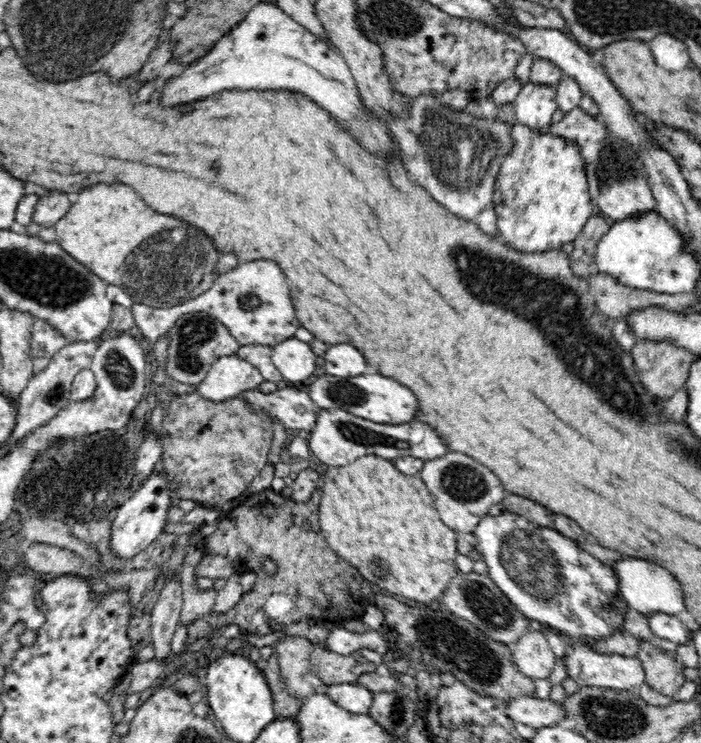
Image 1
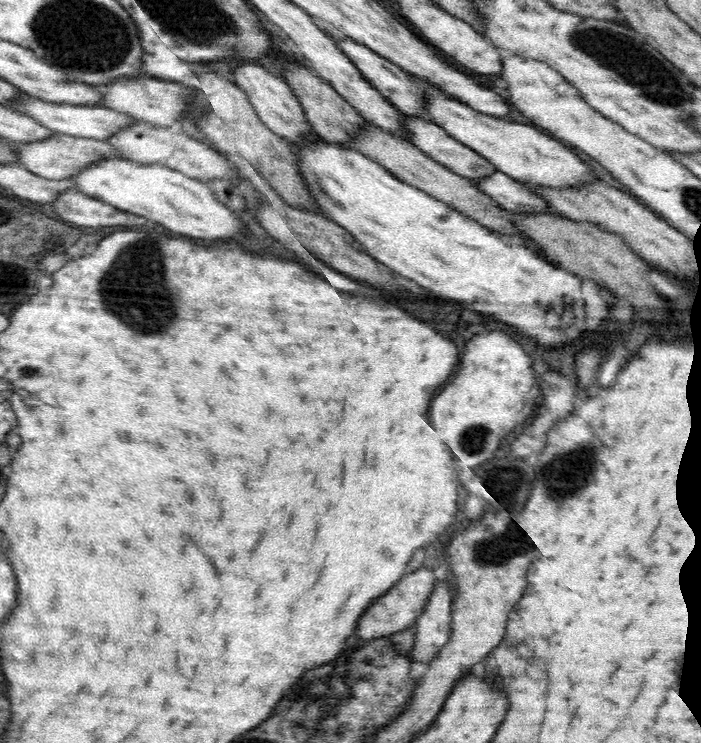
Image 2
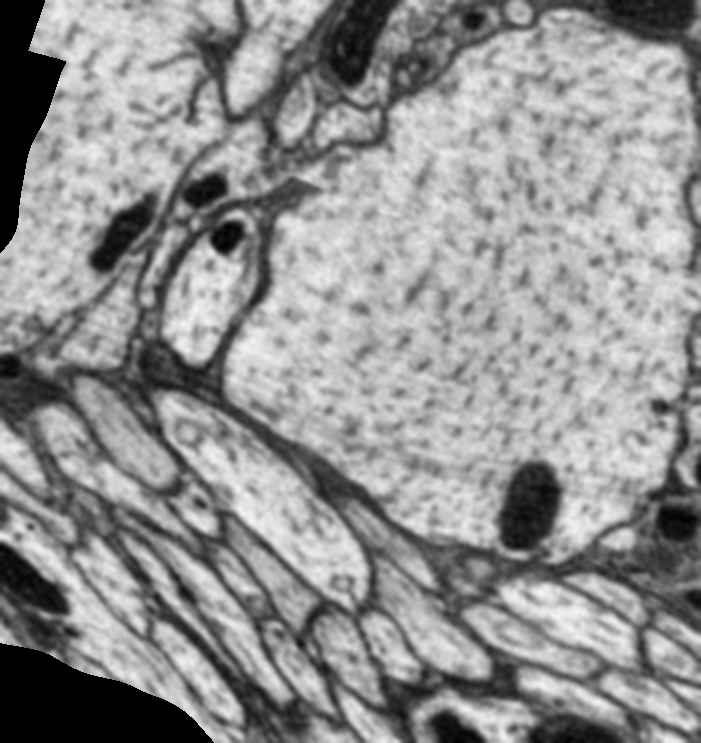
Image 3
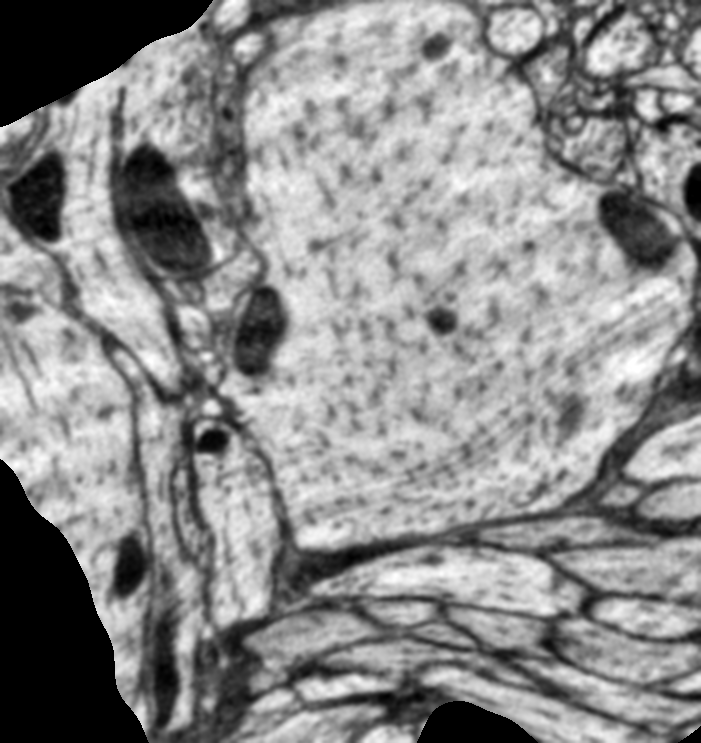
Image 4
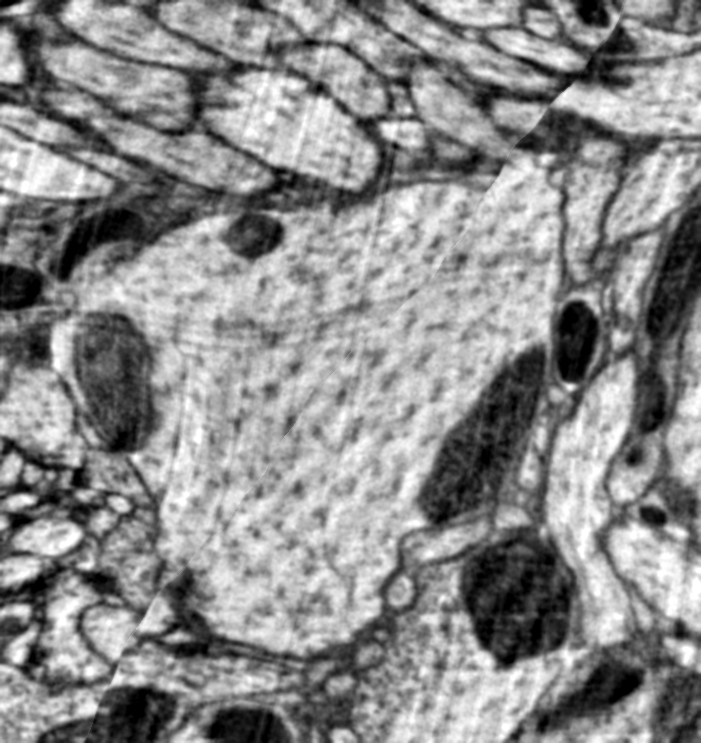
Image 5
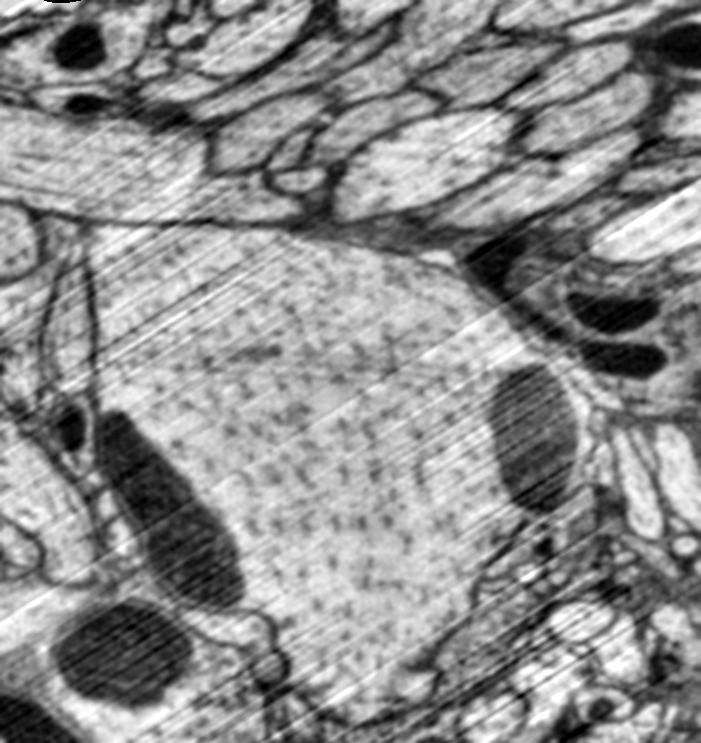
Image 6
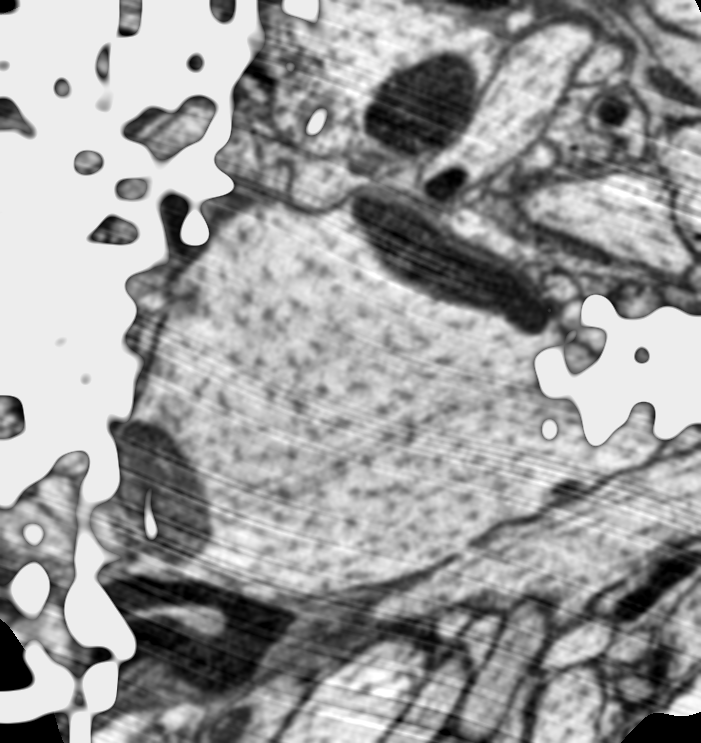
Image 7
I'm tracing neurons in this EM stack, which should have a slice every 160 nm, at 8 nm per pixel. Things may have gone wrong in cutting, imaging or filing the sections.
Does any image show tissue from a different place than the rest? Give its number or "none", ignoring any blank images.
1

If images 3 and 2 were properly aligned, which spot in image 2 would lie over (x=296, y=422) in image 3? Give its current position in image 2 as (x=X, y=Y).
(x=384, y=299)

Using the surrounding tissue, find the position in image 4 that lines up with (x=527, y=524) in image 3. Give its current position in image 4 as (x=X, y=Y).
(x=583, y=416)

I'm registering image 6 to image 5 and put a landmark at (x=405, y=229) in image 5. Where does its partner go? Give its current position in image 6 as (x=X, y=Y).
(x=256, y=284)

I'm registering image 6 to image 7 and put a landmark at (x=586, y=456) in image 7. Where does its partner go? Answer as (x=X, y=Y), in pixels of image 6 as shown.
(x=135, y=248)

